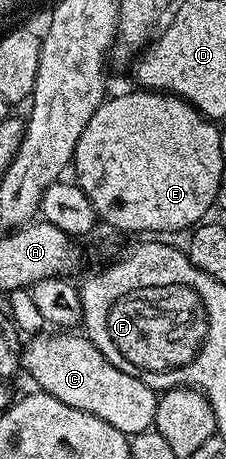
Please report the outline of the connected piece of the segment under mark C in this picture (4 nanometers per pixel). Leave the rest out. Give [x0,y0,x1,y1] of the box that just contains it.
[21,330,159,438]

